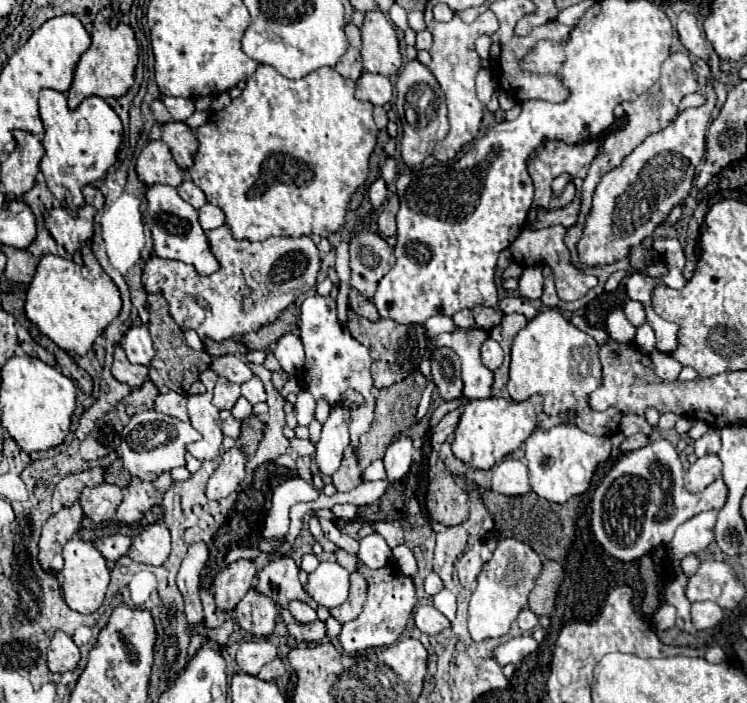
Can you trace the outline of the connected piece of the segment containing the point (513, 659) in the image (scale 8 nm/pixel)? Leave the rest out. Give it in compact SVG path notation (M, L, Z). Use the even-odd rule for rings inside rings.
M519 635L519 637L513 637L505 643L501 643L499 647L495 647L493 651L493 659L505 667L507 663L519 663L525 655L533 653L537 649L537 641L529 635Z

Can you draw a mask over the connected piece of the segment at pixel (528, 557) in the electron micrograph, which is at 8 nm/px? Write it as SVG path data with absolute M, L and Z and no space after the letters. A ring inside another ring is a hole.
M517 539L499 541L491 561L487 561L477 577L477 589L469 601L469 633L473 641L489 637L503 637L519 611L527 605L527 595L533 589L535 577L541 569L541 557Z

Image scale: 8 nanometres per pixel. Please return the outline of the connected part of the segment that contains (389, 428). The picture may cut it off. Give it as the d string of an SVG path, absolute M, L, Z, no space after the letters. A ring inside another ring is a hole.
M415 371L411 373L407 379L391 385L391 387L385 387L379 391L377 395L377 409L375 409L375 421L369 429L369 433L365 433L361 439L359 439L359 447L357 451L351 455L353 457L353 463L359 465L359 471L363 473L363 469L375 461L375 459L381 459L383 453L385 453L385 447L387 443L401 431L405 431L407 427L411 427L415 423L415 413L417 413L417 405L421 401L421 393L423 389L427 387L427 379L421 371Z

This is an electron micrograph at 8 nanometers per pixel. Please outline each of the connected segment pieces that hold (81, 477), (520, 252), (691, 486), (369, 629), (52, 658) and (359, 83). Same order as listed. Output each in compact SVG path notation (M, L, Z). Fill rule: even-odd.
M93 467L93 469L85 469L85 471L79 471L79 473L71 473L67 477L63 477L55 489L53 489L53 499L61 501L63 505L73 505L81 491L85 487L93 487L93 485L99 485L103 483L103 469L101 467Z
M555 225L555 227L545 227L545 229L537 229L537 231L531 231L531 229L523 229L519 233L519 237L513 241L513 245L509 247L515 263L519 263L521 267L529 267L529 265L549 265L555 273L555 287L557 287L557 295L563 299L563 301L575 301L579 297L583 297L589 289L593 289L597 285L597 277L595 275L587 275L583 273L581 269L577 269L573 263L571 263L571 253L565 245L565 233L567 229L561 227L561 225Z
M717 455L699 457L685 473L685 489L693 493L703 491L707 485L711 485L715 479L721 477L721 467L723 463Z
M359 561L357 571L367 579L369 591L367 591L367 603L365 603L361 615L357 619L345 623L341 629L339 643L341 643L345 653L355 653L361 649L395 643L397 637L407 627L407 621L413 613L413 607L417 605L413 577L403 575L403 571L397 565L385 565L381 569L369 569Z
M57 631L47 651L47 663L53 673L73 671L79 663L79 647L73 643L69 635L65 635L63 631Z
M363 71L355 81L355 97L373 105L385 105L393 97L393 85L385 75Z

